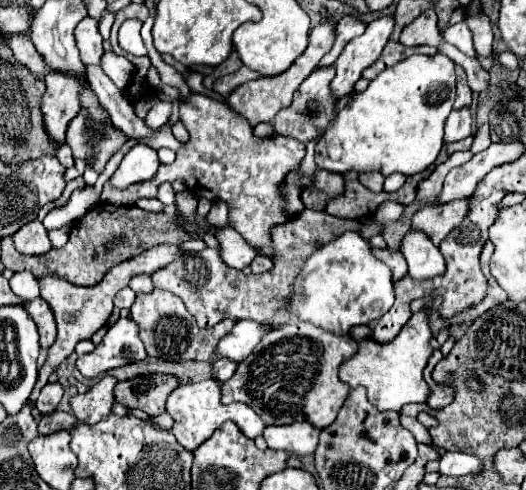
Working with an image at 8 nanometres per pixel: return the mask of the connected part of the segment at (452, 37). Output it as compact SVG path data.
M458 22L448 28L438 28L438 30L440 30L440 36L444 38L444 42L454 44L458 50L462 50L468 56L476 56L476 50L472 46L472 34L470 34L466 22Z

